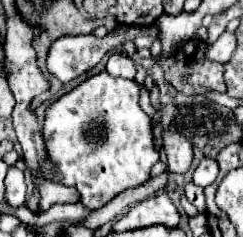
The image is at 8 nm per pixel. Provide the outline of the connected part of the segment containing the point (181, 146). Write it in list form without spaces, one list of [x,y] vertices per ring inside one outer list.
[[[172,128],[162,130],[162,148],[168,156],[168,168],[172,172],[186,172],[192,162],[192,144]]]

